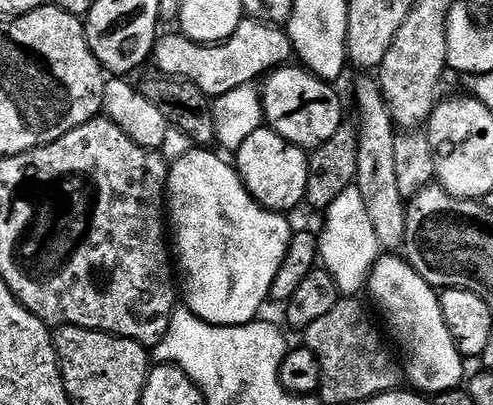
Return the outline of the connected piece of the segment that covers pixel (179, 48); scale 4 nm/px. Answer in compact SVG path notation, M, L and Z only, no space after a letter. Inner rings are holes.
M244 19L238 30L222 44L195 43L182 33L164 34L156 42L153 63L156 63L160 74L185 78L198 85L202 96L216 99L235 88L248 86L259 75L264 76L268 71L288 64L293 54L294 47L286 30L274 24Z

